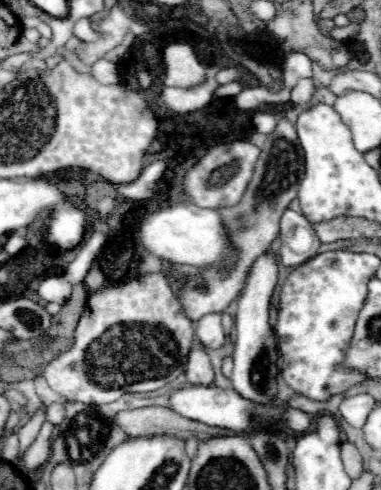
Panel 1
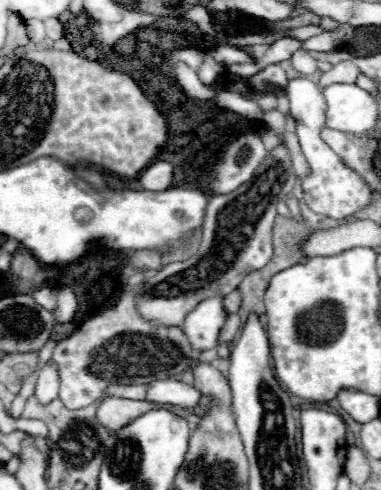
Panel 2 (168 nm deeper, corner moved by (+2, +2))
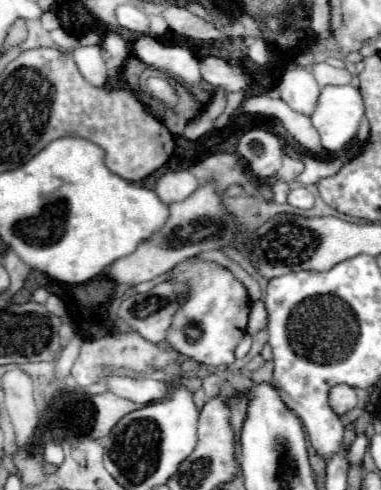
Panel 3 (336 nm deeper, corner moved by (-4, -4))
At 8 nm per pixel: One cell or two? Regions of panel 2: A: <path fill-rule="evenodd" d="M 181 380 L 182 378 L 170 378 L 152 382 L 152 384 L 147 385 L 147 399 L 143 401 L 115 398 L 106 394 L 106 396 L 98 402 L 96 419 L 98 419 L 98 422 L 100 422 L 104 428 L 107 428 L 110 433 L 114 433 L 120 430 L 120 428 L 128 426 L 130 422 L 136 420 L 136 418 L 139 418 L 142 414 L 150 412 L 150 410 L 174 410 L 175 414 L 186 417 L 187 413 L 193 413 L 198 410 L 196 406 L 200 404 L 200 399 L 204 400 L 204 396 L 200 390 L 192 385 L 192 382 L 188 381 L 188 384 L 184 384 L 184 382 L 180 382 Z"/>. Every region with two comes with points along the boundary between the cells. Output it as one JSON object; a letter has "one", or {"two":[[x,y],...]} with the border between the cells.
{"A":{"two":[[146,399],[160,404],[169,404],[173,407],[177,406],[187,412]]}}

